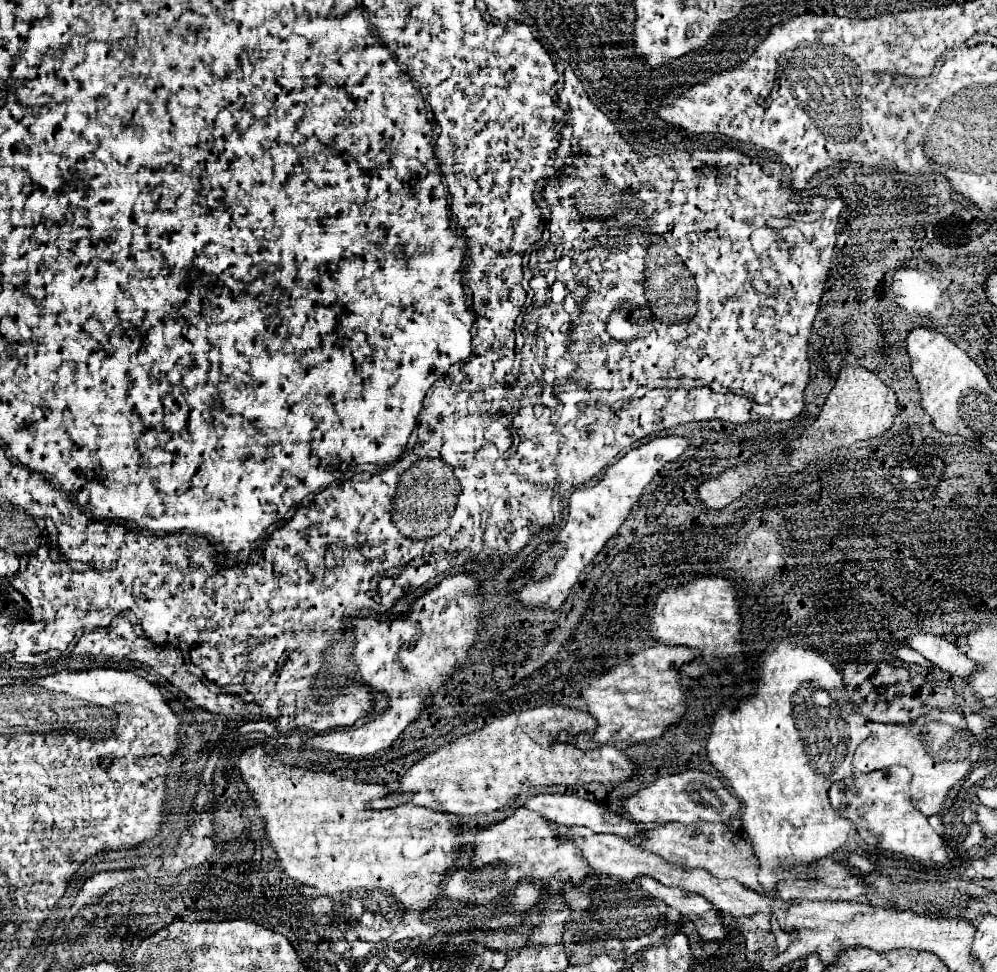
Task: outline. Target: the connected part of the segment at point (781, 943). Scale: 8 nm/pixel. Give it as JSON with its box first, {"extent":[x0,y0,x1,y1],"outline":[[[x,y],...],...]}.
{"extent":[773,925,795,953],"outline":[[[773,925],[773,933],[775,933],[775,943],[777,943],[777,951],[779,953],[783,953],[787,947],[789,947],[789,943],[793,943],[795,941],[795,933],[785,933],[785,931],[781,931],[781,927],[779,925]]]}

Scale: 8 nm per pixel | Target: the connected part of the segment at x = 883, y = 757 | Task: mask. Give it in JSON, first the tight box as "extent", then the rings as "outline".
{"extent":[853,711,981,815],"outline":[[[931,711],[907,729],[905,725],[869,723],[871,737],[861,743],[853,755],[853,767],[861,773],[875,769],[887,769],[891,765],[903,765],[913,771],[911,797],[923,815],[937,815],[943,811],[943,803],[949,791],[969,775],[973,765],[981,759],[981,743],[967,729],[963,713],[957,711]]]}

